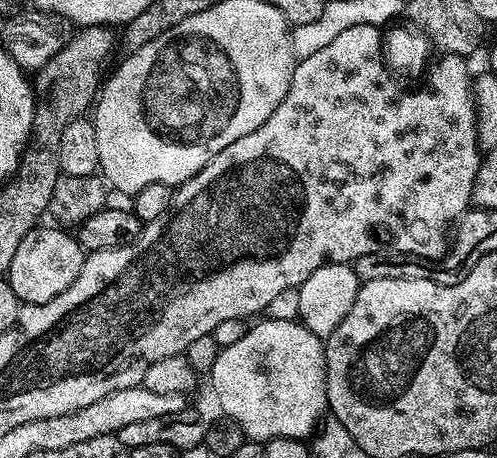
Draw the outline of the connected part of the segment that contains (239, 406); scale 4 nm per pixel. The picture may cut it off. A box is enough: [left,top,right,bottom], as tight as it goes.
[211,317,327,441]

